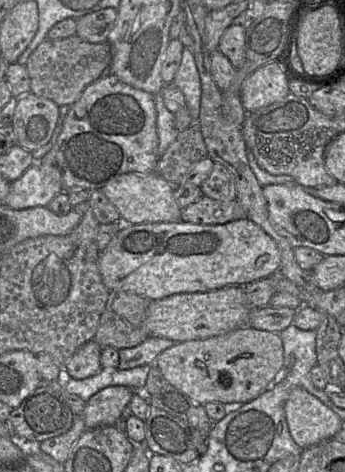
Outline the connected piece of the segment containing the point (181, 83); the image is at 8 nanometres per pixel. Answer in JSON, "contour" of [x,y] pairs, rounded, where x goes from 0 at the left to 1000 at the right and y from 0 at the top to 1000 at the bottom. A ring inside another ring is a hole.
{"contour":[[[542,97],[530,102],[525,133],[499,178],[530,197],[536,225],[545,229],[557,252],[577,256],[583,174],[562,114]]]}

